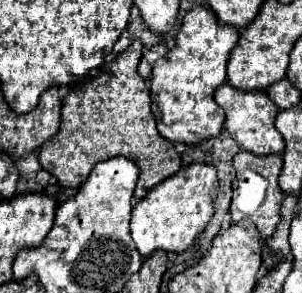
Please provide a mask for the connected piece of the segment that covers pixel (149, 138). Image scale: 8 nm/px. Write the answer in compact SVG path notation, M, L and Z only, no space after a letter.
M134 41L124 53L106 61L90 81L70 89L62 105L62 123L54 139L40 147L40 165L58 179L62 187L80 187L94 163L106 161L116 155L130 157L138 169L138 185L134 199L140 201L160 181L172 177L182 161L174 145L156 131L156 119L150 111L152 99L144 79L138 75L142 57L142 43Z

